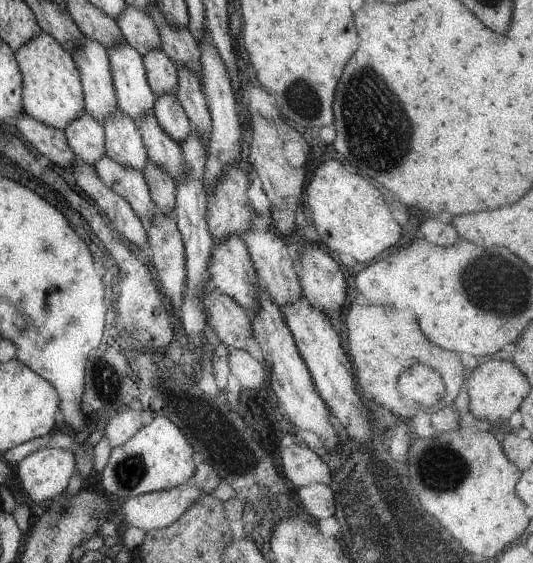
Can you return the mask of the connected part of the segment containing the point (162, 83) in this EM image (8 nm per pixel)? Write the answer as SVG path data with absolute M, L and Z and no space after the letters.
M163 50L149 51L143 58L146 78L156 96L176 94L177 67Z

